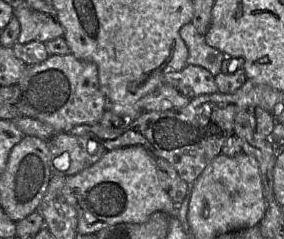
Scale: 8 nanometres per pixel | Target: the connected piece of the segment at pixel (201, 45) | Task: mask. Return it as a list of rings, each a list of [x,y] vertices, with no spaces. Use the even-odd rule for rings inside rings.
[[[193,24],[184,25],[179,34],[189,51],[187,65],[200,66],[208,70],[214,77],[221,73],[226,55],[208,45],[205,37],[197,31]]]

